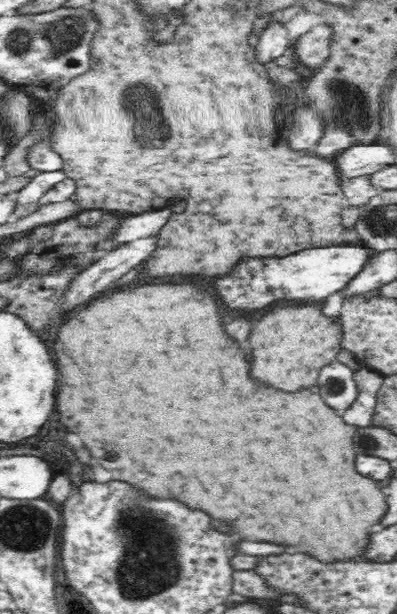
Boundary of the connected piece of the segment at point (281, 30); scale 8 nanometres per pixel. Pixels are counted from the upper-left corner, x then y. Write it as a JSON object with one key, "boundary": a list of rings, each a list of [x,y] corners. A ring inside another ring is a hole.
{"boundary":[[[274,20],[259,36],[259,42],[255,47],[256,61],[267,66],[268,63],[285,55],[286,51],[291,50],[291,47],[286,28]]]}

